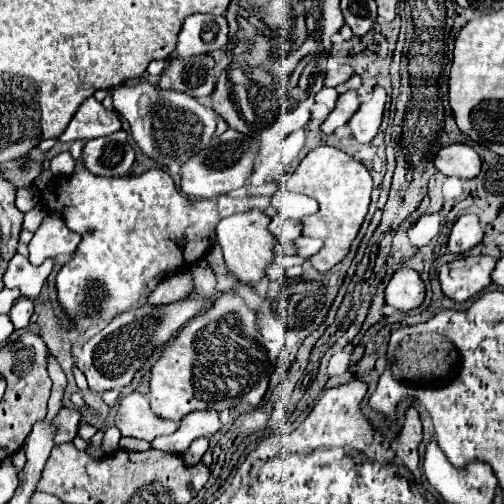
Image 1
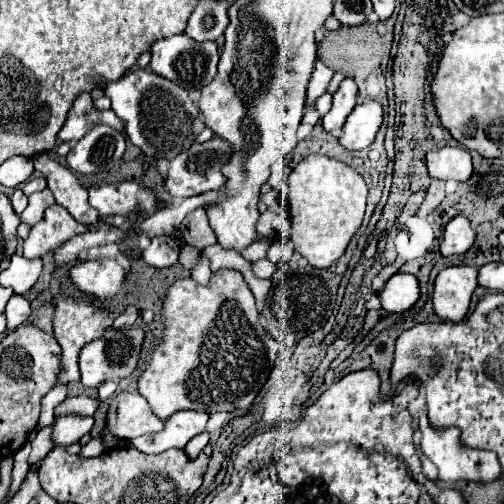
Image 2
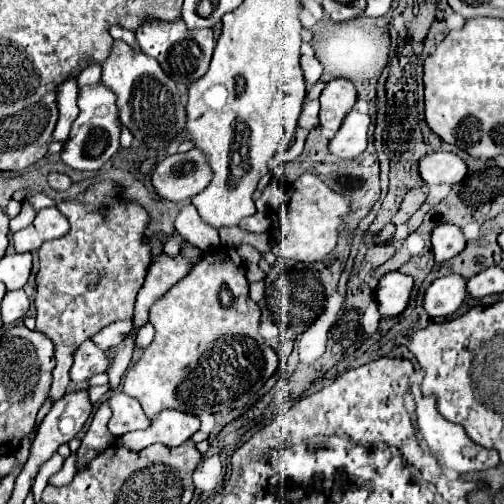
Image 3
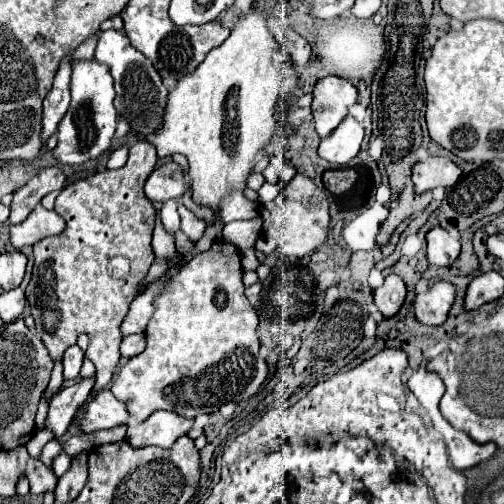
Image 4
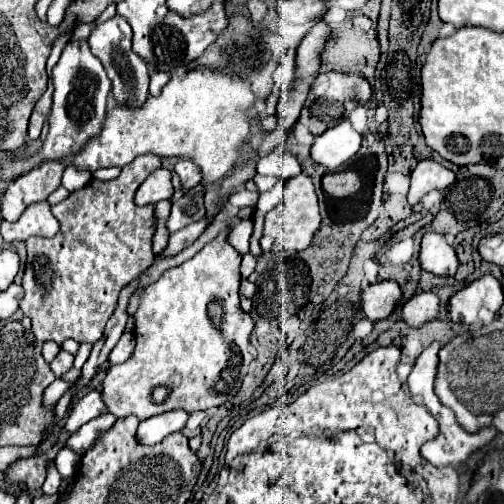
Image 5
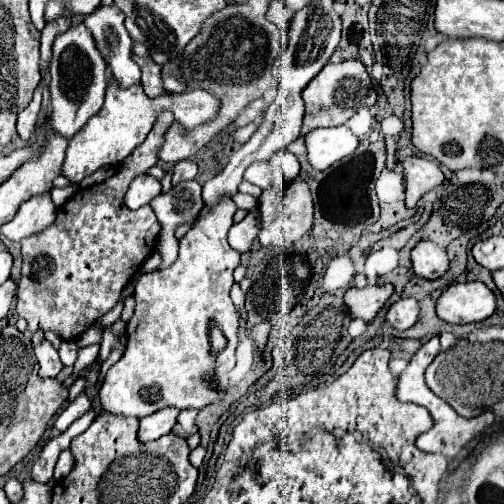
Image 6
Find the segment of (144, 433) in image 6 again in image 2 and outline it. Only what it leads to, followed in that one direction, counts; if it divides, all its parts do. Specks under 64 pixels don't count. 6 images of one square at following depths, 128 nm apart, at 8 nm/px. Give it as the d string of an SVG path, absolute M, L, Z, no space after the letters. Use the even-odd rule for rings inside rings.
M174 412L172 418L164 422L164 428L156 434L144 434L136 440L128 440L128 444L144 454L160 454L168 448L184 448L190 438L204 432L208 422L206 412Z

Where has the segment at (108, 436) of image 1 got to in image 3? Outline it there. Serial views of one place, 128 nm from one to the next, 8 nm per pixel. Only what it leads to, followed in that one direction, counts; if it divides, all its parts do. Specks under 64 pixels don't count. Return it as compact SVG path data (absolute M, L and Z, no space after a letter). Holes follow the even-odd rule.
M72 454L72 456L68 456L68 460L64 462L64 466L62 466L62 470L60 472L56 472L56 474L52 474L50 478L48 478L48 484L52 484L52 486L62 486L62 484L70 484L70 480L74 478L74 474L76 474L76 454Z

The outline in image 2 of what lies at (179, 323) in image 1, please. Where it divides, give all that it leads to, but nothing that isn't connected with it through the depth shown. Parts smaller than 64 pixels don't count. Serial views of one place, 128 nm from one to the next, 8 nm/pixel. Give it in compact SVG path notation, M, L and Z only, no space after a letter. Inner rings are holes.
M187 244L180 250L179 262L184 269L190 271L198 261L198 254L199 251L196 248ZM108 328L106 334L90 344L86 344L80 352L80 382L84 386L98 388L104 380L122 380L128 378L138 362L138 354L142 348L144 340L144 330L142 328L128 328L128 330L114 330Z

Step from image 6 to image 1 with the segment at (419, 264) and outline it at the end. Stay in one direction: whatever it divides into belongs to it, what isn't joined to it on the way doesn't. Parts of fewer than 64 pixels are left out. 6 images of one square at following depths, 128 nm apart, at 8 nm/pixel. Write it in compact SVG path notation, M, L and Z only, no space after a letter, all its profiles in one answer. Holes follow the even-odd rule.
M464 214L452 226L452 232L448 238L448 250L454 254L468 252L470 248L474 248L482 240L482 236L484 236L484 230L480 226L478 216Z

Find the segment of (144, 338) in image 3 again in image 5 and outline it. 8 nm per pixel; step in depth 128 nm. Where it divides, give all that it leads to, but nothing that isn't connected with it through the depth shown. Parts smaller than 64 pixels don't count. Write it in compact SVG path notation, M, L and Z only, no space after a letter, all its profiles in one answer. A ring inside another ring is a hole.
M124 332L122 338L118 340L118 344L114 346L114 350L110 352L110 364L124 362L126 358L130 358L132 350L134 350L134 336L132 336L132 332Z

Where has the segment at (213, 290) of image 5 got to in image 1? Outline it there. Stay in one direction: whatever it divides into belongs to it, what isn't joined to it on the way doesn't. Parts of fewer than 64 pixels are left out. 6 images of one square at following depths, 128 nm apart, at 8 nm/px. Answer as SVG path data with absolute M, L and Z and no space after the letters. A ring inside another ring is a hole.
M234 288L232 292L220 294L210 308L184 324L170 344L164 346L162 356L150 374L150 406L156 416L174 422L194 410L222 412L234 408L242 398L244 402L258 406L270 382L270 360L274 372L278 350L276 356L266 350L256 328L256 312Z

